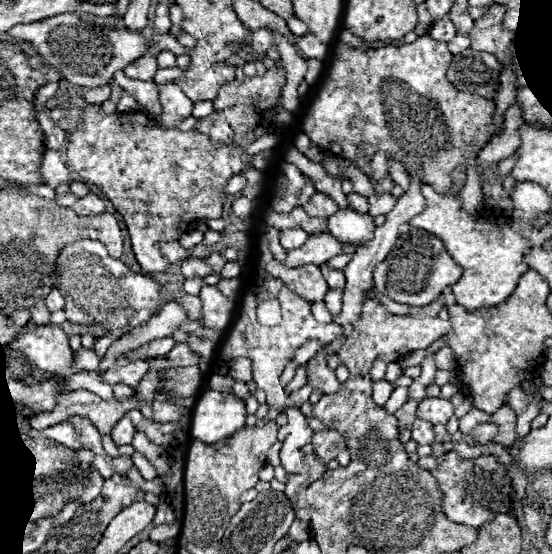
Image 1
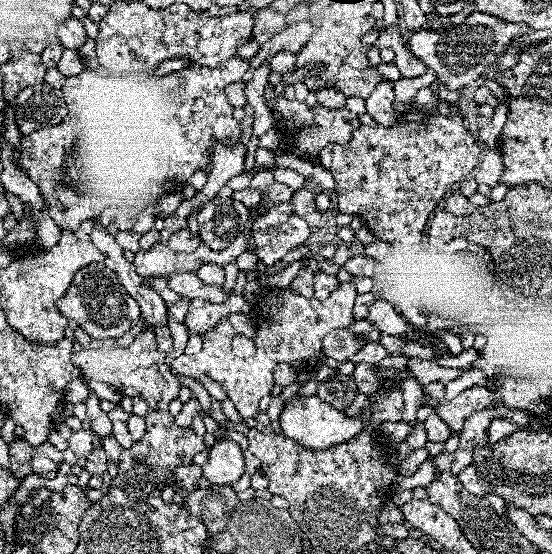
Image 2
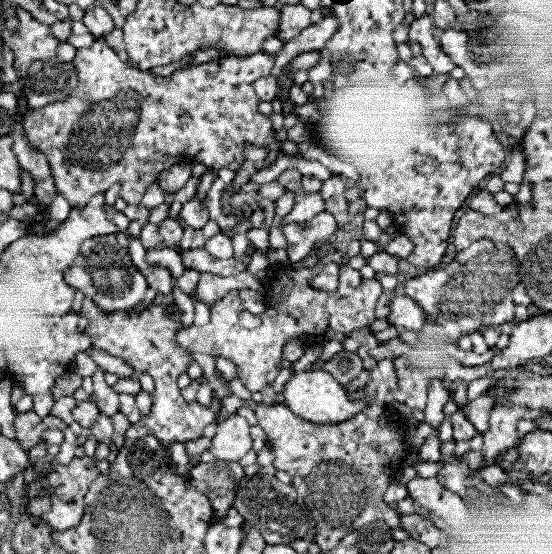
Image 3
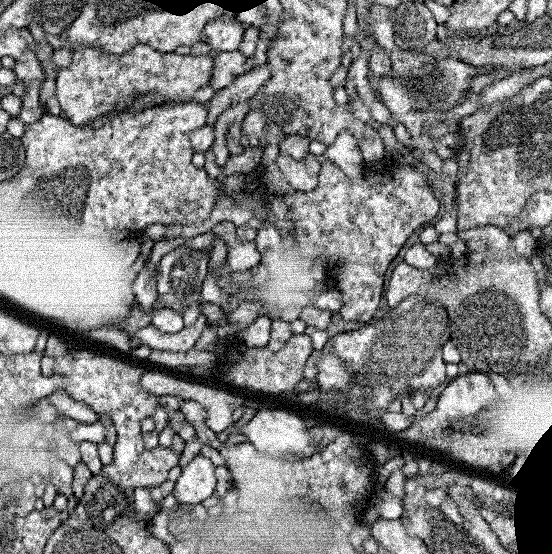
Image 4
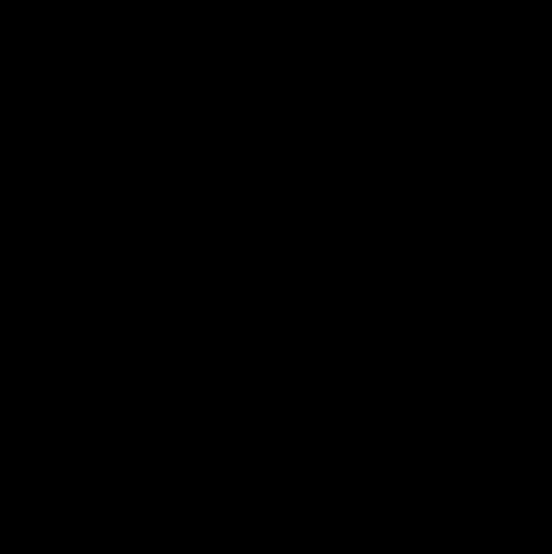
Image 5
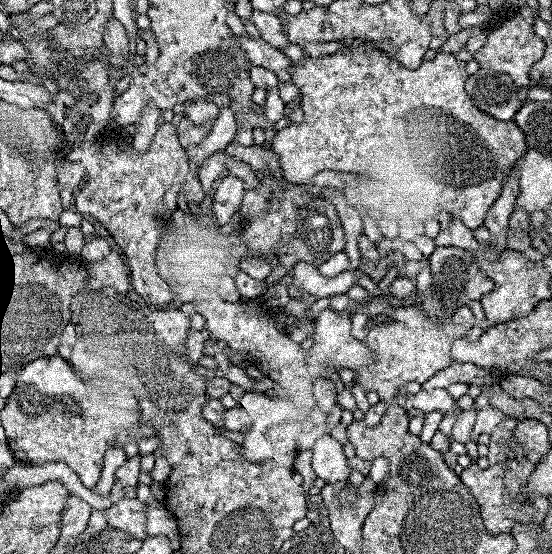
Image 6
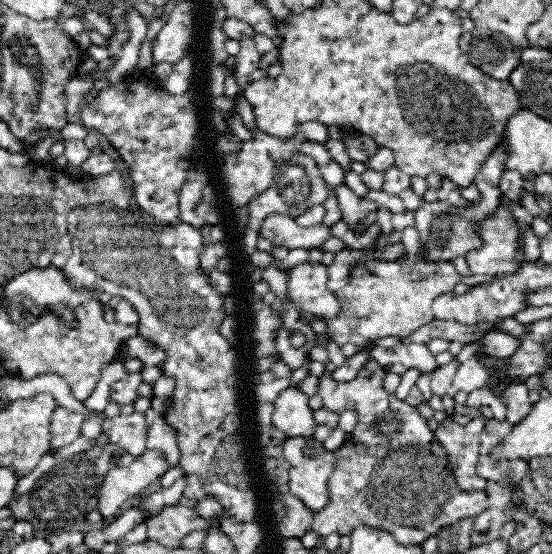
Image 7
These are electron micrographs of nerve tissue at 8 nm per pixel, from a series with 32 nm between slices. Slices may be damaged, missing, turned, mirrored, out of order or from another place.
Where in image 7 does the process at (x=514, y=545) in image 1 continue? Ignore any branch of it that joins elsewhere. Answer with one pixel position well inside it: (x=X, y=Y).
(x=505, y=501)

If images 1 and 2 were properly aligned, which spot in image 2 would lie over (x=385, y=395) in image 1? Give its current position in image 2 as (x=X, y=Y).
(x=132, y=428)

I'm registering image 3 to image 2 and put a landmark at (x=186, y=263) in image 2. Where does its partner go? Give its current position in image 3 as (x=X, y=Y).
(x=194, y=236)

